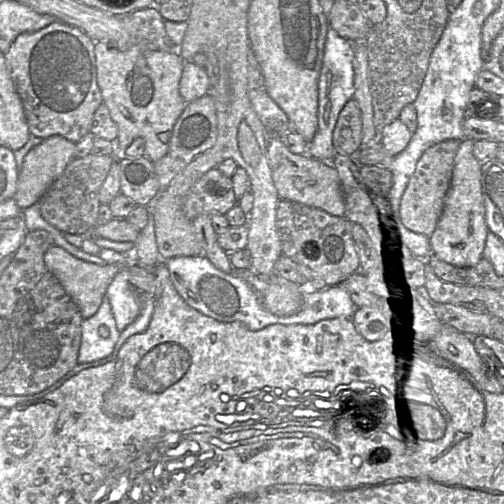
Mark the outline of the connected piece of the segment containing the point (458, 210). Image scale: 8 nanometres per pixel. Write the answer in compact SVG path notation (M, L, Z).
M464 138L454 158L454 168L444 206L436 229L429 236L431 253L457 267L475 266L483 257L488 227L481 192L481 168L473 154L475 140Z

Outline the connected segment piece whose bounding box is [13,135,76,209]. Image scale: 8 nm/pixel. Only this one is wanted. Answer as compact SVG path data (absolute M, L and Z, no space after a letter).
M53 135L33 147L24 157L14 200L20 209L37 203L75 158L76 143Z

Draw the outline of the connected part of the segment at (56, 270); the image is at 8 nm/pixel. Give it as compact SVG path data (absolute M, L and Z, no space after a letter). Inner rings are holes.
M52 245L46 250L44 263L48 271L58 280L73 300L84 319L90 318L98 311L109 284L123 267L116 264L96 265L83 261L56 245Z

